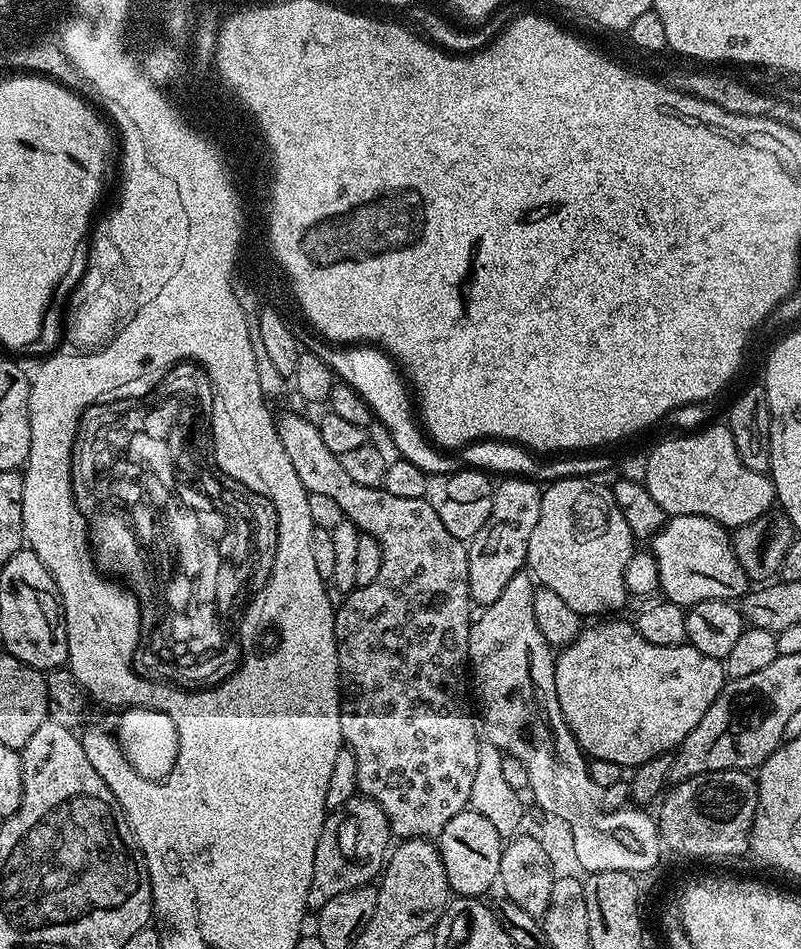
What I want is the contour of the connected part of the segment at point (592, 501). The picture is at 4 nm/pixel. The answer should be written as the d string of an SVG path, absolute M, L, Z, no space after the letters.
M569 478L553 480L543 489L542 510L538 514L538 523L534 525L534 534L530 534L526 568L541 588L554 590L570 610L574 610L581 618L604 618L625 607L630 597L628 580L624 575L628 572L628 563L632 560L632 544L634 537L630 534L630 526L626 526L626 518L622 518L622 510L618 510L618 502L614 502L612 489L606 483L595 484L592 478Z

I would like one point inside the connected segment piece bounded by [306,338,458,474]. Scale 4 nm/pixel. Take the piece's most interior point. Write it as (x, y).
(368, 369)

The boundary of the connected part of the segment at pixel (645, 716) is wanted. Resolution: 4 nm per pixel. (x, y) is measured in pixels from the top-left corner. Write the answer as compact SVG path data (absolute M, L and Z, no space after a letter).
M608 618L603 622L593 623L596 624L593 628L585 627L580 631L574 643L559 649L558 655L555 657L554 686L557 687L558 704L565 716L565 722L580 744L585 756L593 760L605 759L607 762L620 764L624 770L632 770L642 762L650 762L650 758L671 753L679 748L680 743L686 738L686 734L690 734L690 730L694 730L694 726L698 726L698 722L702 722L702 714L706 714L706 710L710 710L710 706L716 701L720 691L724 689L726 677L721 661L702 654L702 650L692 647L691 644L685 642L673 648L654 646L654 642L646 642L646 638L642 638L642 634L638 634L635 623L628 621L627 624L624 620L616 619L620 618Z

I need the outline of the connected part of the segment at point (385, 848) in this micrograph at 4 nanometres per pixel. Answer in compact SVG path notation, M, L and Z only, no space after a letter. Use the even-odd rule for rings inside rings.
M357 794L344 805L340 818L336 844L340 847L341 854L348 860L318 858L314 862L314 874L308 895L308 907L312 910L319 910L322 906L326 906L326 902L342 894L342 890L362 888L369 882L375 881L381 875L382 865L390 852L388 815L381 810L378 802L374 802L368 796Z

